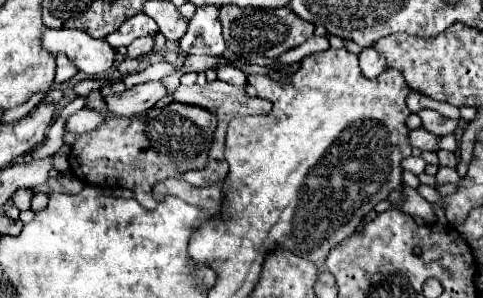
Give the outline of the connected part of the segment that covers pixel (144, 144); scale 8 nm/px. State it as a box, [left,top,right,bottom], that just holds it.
[69,89,217,209]

